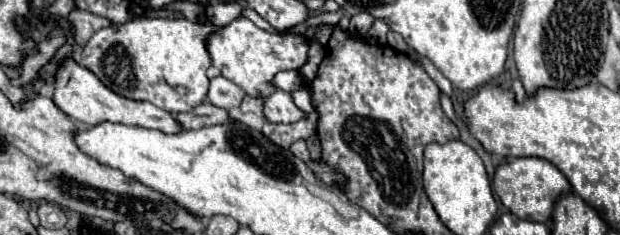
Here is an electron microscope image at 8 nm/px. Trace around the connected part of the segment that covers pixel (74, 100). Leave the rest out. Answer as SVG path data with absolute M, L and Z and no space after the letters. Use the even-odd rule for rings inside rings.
M65 59L57 73L55 73L55 91L53 91L53 103L73 121L79 121L83 125L95 125L95 121L115 121L125 125L139 125L147 129L159 129L163 133L177 133L181 131L179 125L175 125L175 117L149 101L131 101L125 97L119 97L111 89L107 89L89 69L81 67L73 59Z

